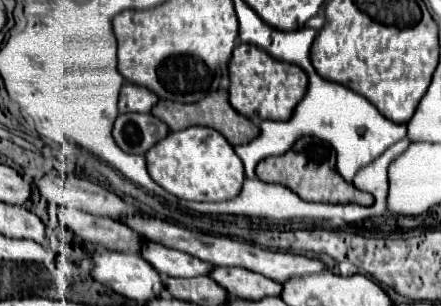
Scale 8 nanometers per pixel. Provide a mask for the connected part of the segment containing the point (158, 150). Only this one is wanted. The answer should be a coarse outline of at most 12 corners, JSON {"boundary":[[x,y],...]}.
{"boundary":[[211,127],[171,131],[147,171],[185,201],[227,201],[245,173]]}

